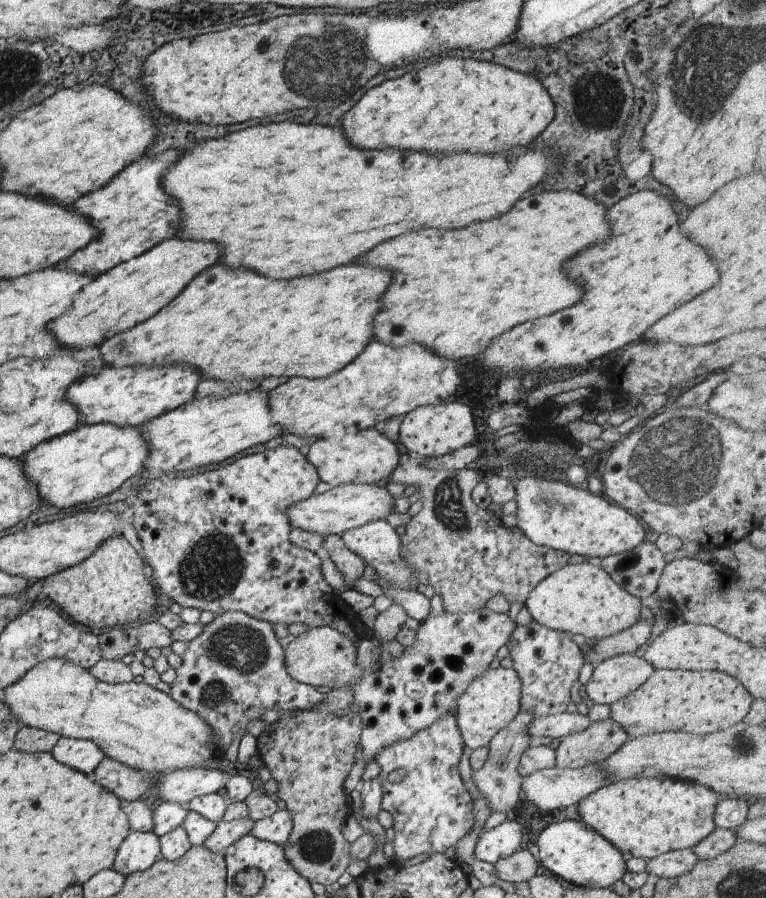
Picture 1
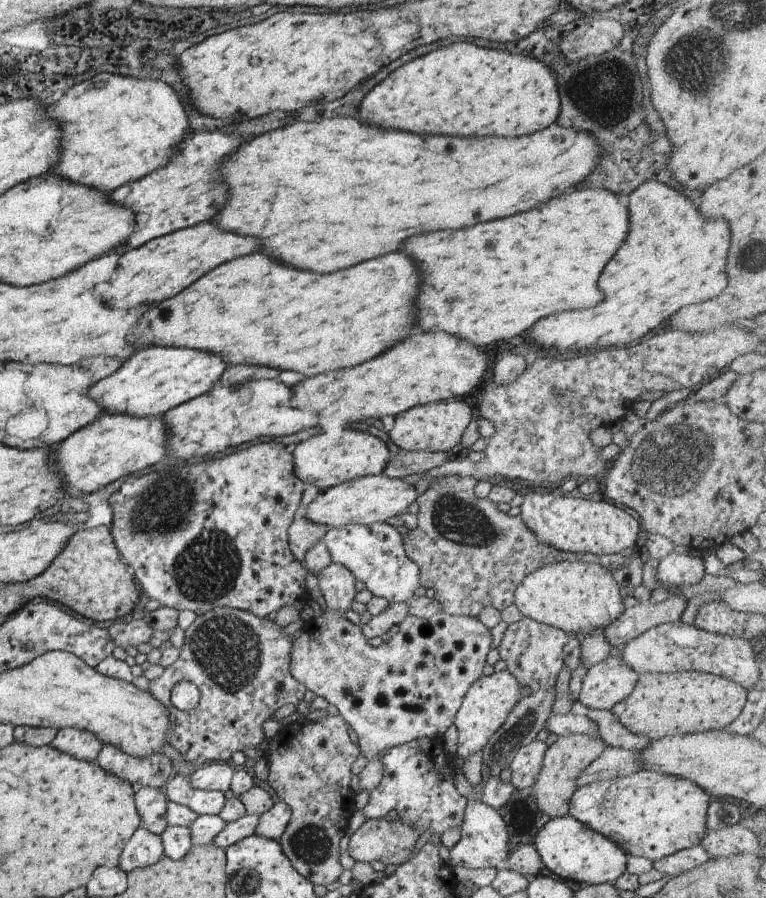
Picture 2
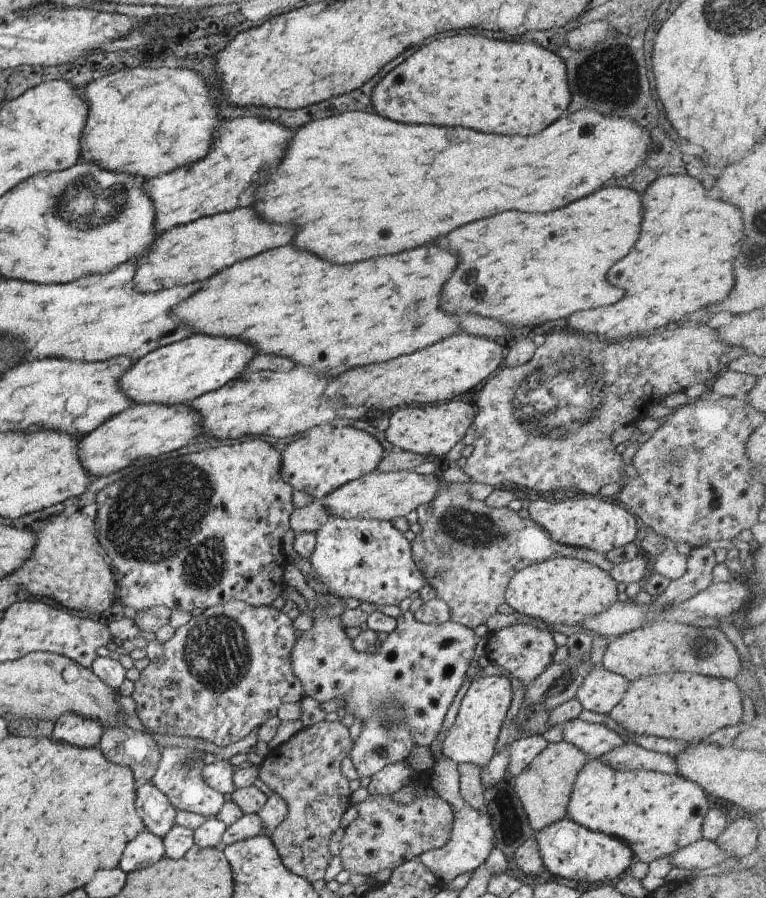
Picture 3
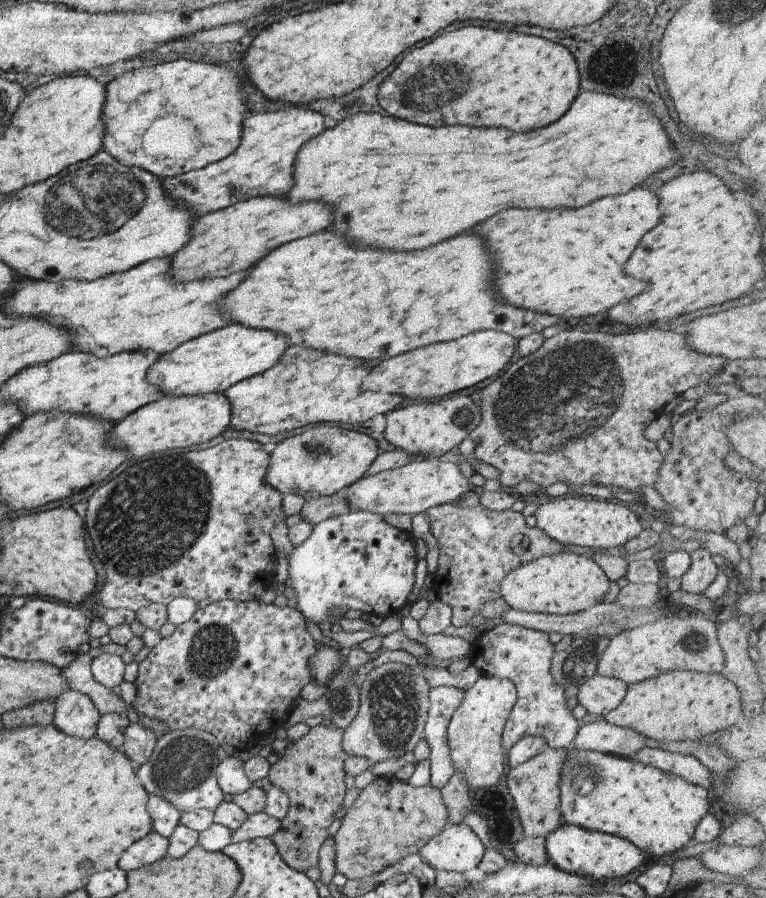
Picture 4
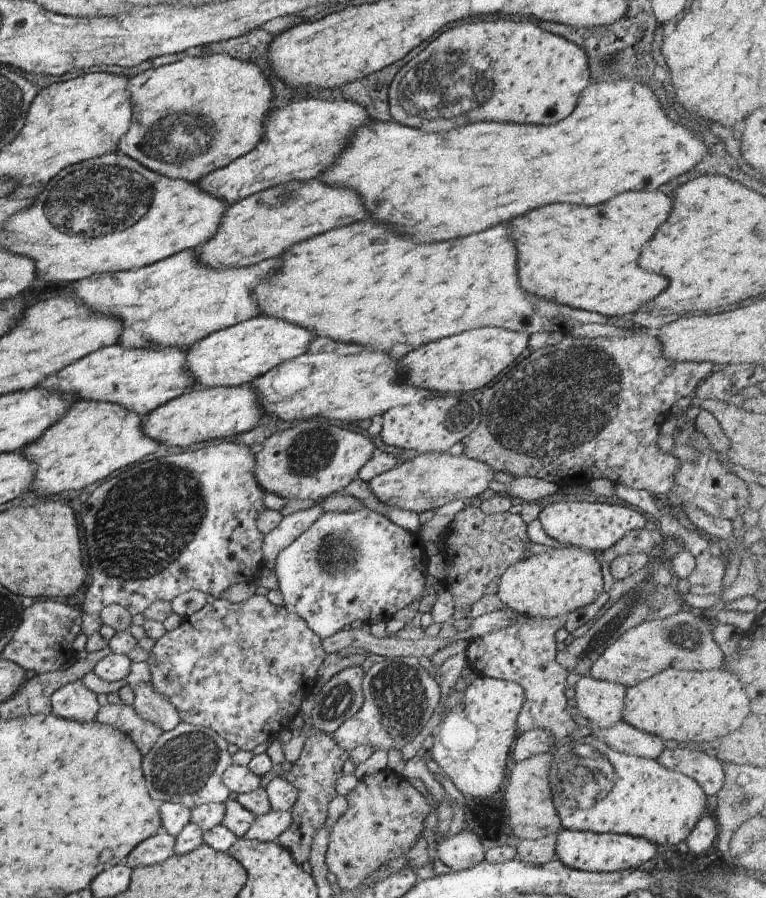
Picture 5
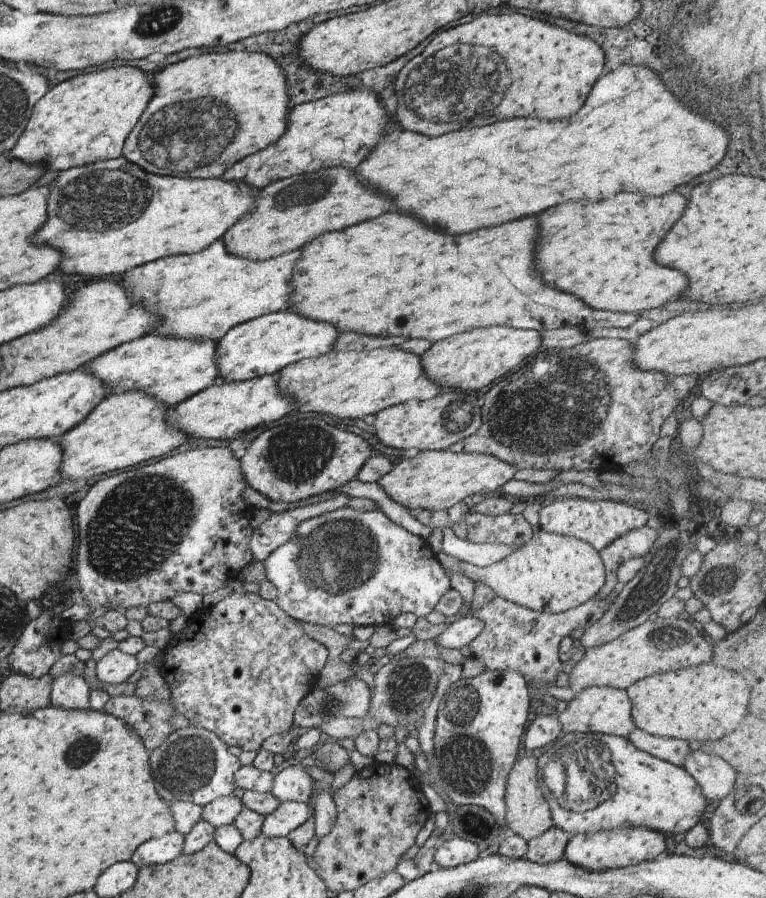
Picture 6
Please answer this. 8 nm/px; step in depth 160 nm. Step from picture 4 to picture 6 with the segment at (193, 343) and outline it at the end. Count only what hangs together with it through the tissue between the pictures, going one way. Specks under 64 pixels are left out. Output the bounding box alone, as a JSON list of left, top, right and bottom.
[215,310,338,381]

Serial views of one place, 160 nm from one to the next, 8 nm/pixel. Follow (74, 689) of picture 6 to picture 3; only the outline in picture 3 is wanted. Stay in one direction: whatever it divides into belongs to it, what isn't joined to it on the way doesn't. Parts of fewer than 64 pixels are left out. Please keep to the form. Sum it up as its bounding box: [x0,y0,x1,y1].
[50,713,103,749]

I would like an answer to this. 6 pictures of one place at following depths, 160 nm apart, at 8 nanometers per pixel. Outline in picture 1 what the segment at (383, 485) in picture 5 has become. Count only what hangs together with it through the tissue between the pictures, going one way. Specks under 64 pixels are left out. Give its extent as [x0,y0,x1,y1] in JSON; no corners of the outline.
[286,483,393,537]

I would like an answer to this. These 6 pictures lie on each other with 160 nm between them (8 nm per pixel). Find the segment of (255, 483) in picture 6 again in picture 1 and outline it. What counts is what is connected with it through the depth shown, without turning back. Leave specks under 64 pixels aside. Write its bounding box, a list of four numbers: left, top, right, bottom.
[306,430,401,487]

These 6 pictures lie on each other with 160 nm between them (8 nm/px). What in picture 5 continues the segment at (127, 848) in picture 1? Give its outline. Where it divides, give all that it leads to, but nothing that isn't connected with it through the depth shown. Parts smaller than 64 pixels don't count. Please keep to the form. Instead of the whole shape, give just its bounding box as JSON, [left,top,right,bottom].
[123,828,174,869]

